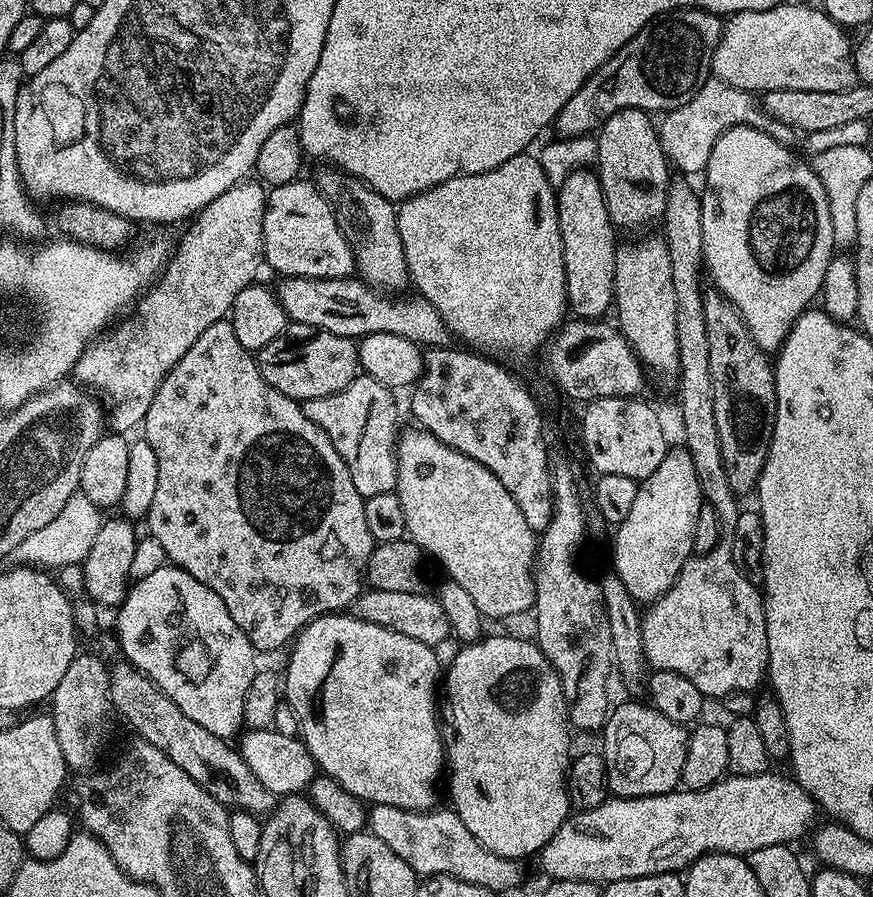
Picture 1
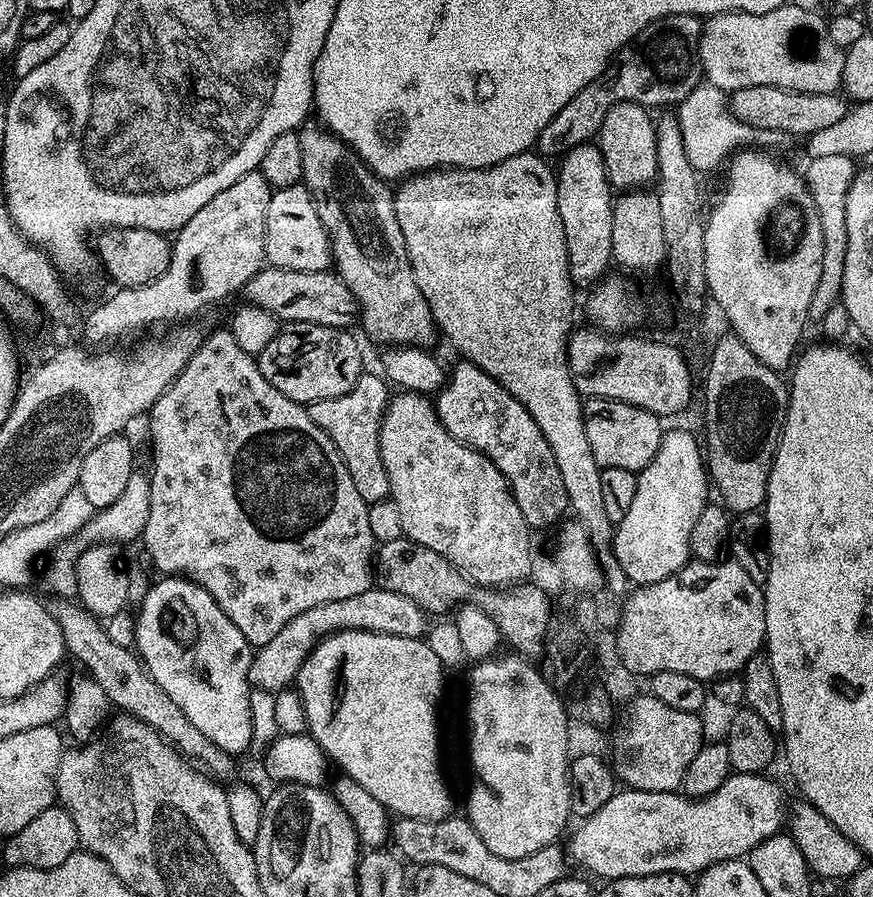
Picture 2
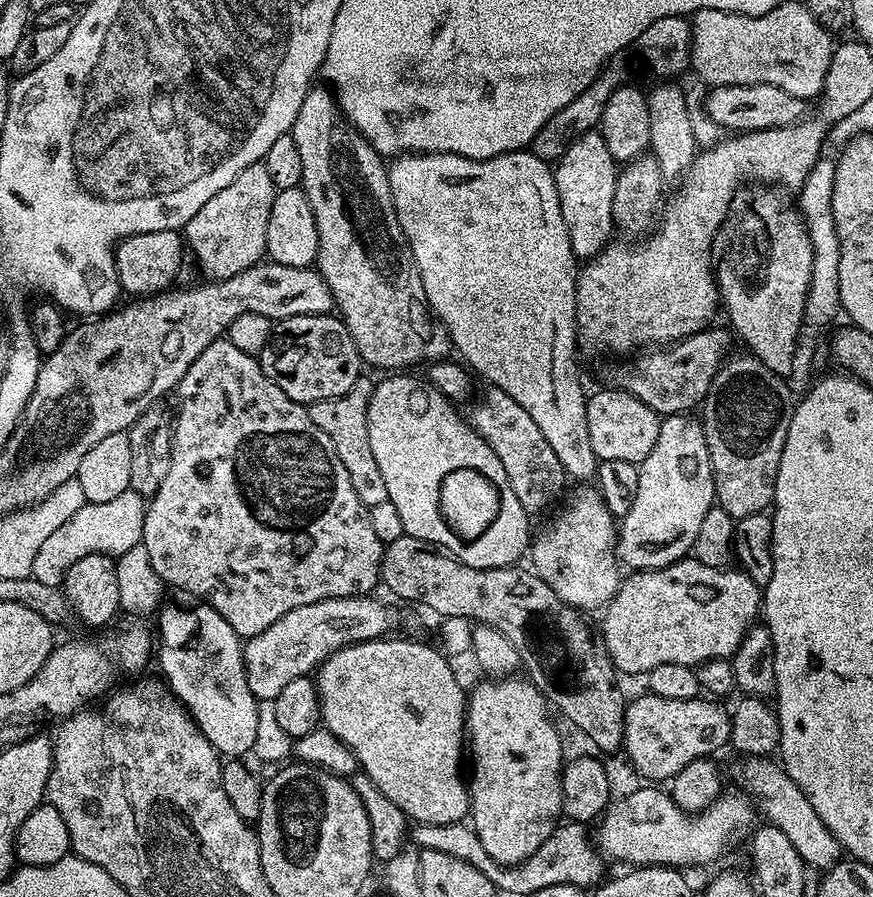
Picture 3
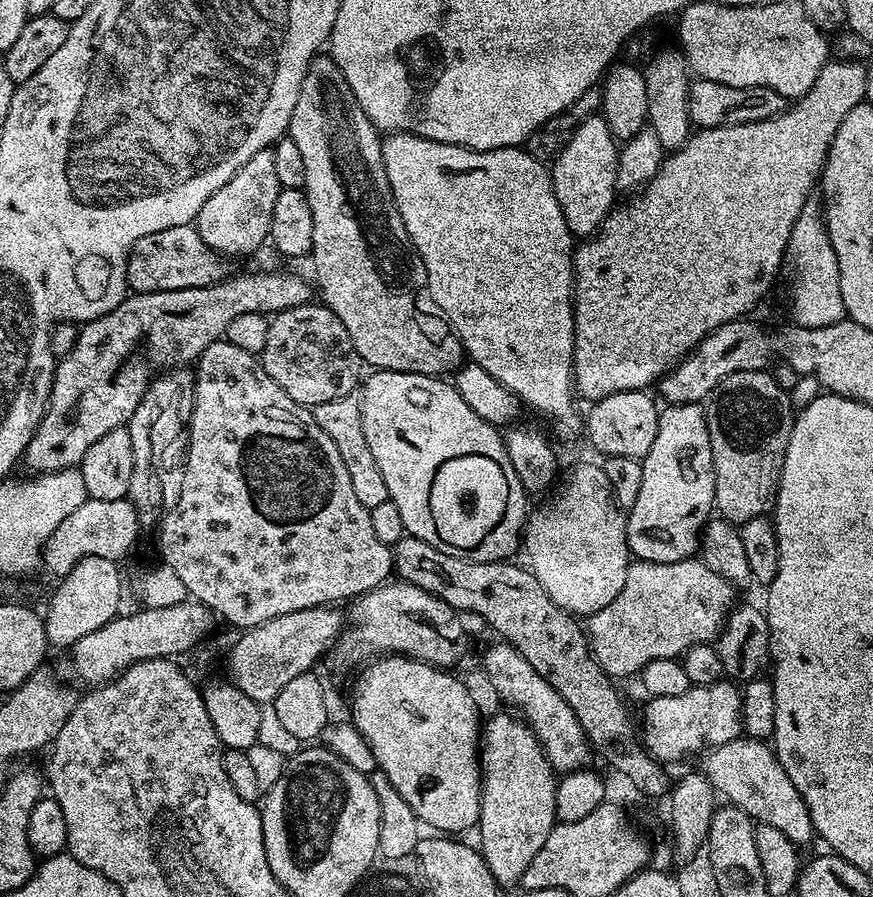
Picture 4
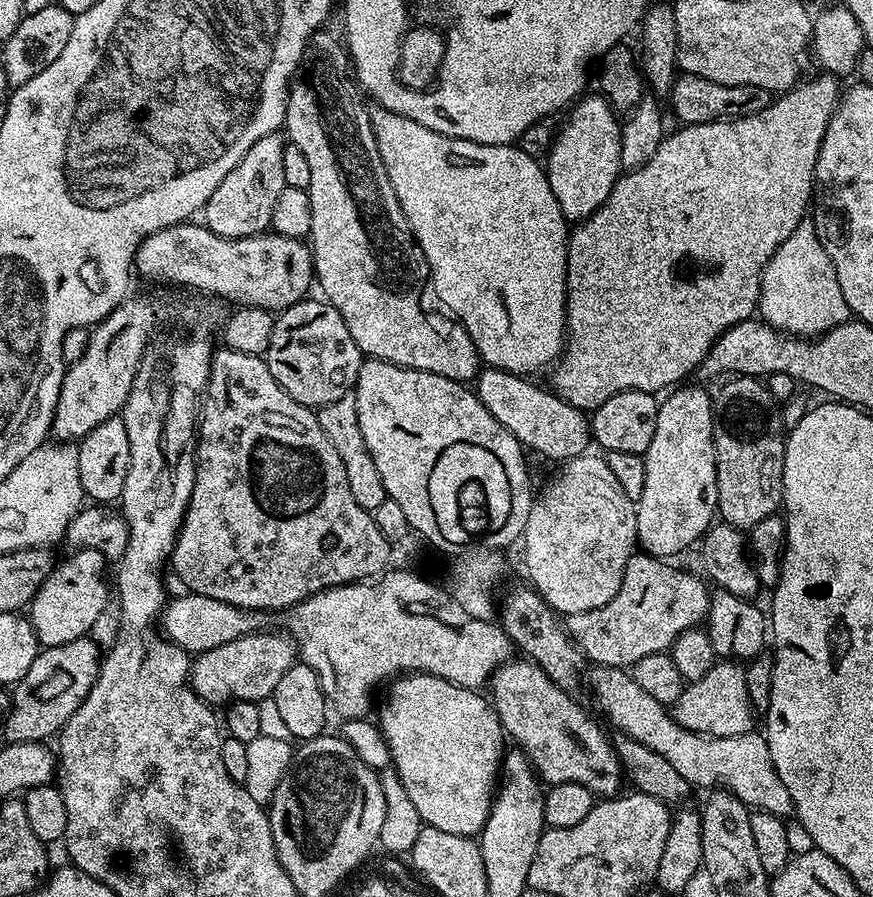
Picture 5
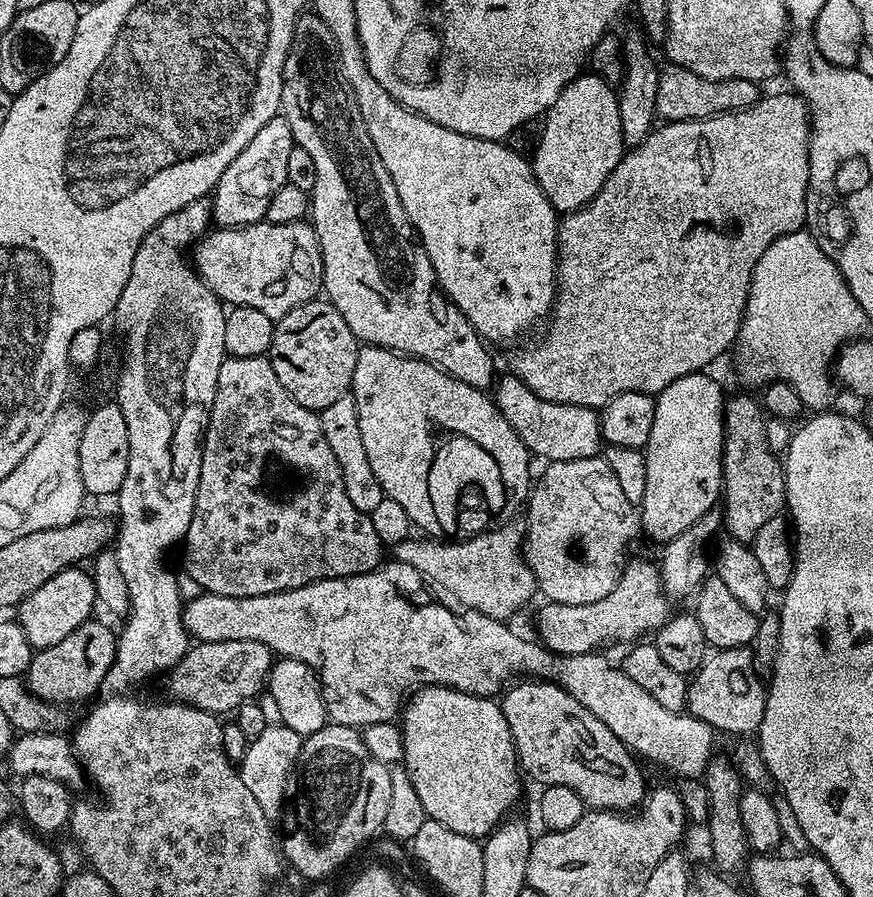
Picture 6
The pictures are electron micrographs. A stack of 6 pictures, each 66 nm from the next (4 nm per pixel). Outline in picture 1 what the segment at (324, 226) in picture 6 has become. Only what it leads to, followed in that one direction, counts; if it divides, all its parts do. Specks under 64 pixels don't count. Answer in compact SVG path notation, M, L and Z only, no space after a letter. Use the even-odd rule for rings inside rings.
M331 166L323 170L325 172L320 177L315 177L314 183L328 200L332 211L336 213L338 226L352 245L359 279L385 294L396 294L407 289L410 277L402 250L402 238L396 225L397 205L382 194L378 194L370 185L364 184L346 172Z

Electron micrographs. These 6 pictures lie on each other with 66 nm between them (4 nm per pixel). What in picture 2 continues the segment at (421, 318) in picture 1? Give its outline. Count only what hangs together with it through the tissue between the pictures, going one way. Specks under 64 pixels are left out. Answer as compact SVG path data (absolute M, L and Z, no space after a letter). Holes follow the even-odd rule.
M265 266L244 285L242 296L247 303L270 310L277 320L288 324L317 324L347 329L352 326L348 324L355 325L358 320L354 294L350 294L346 282L342 282L342 278L332 270L286 270Z

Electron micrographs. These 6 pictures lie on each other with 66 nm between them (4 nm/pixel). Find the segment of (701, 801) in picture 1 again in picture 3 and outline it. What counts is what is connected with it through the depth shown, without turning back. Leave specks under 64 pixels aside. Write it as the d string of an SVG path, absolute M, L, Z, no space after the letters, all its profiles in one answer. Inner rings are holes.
M644 787L648 788L636 788L621 800L613 799L599 817L600 829L594 832L594 840L609 861L621 860L628 864L624 866L667 866L677 870L692 865L708 866L727 850L733 837L740 840L745 835L745 839L758 820L753 801L736 790L725 791L709 808L693 814L683 812L671 795L660 789L663 787Z

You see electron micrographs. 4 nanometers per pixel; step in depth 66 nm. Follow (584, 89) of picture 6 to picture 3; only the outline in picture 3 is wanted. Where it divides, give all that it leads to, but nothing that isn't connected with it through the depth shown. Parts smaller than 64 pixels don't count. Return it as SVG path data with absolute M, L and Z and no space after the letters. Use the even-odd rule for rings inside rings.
M596 130L582 134L582 138L575 140L564 151L562 158L555 161L554 175L558 186L558 202L562 206L562 222L566 222L566 230L570 234L570 246L574 250L577 261L591 260L613 239L612 211L614 210L614 186L616 185L617 171L618 162L610 154L606 142Z

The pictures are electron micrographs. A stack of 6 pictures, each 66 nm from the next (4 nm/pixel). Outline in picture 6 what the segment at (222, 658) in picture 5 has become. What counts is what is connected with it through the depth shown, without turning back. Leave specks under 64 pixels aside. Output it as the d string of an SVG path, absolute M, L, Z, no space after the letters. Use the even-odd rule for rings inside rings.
M196 642L167 673L168 692L172 695L169 697L203 712L232 714L241 704L255 701L265 691L273 663L274 653L262 642Z

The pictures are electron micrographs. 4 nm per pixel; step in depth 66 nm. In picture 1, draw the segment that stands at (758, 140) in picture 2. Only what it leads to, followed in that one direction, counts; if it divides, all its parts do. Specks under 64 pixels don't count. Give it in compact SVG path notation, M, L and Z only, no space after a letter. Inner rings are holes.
M710 76L703 83L690 102L665 113L658 128L660 144L663 146L669 163L686 174L701 175L708 168L710 153L714 143L726 130L736 125L748 124L751 128L762 129L783 148L795 147L798 142L796 129L779 122L759 104L753 93L732 87L721 79Z

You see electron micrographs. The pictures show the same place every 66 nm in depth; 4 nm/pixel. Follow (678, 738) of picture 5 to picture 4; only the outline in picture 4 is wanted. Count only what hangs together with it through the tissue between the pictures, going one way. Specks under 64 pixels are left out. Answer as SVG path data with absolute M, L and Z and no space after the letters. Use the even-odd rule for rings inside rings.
M741 735L730 742L719 744L716 748L707 749L699 760L699 771L703 772L710 786L714 786L716 793L729 805L741 808L756 824L775 826L797 846L814 840L810 810L806 810L802 794L794 790L790 774L782 770L782 762L778 762L776 749L771 743Z

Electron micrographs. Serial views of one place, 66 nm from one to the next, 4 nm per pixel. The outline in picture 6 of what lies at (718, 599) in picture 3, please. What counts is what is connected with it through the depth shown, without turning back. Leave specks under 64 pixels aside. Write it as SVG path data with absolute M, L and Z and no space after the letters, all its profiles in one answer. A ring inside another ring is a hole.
M634 558L627 561L621 580L604 598L585 605L542 604L536 616L535 635L544 647L563 656L596 652L603 649L600 648L603 644L627 645L639 641L647 637L644 636L647 632L655 633L670 617L670 600L665 595L659 567L653 561L651 564Z

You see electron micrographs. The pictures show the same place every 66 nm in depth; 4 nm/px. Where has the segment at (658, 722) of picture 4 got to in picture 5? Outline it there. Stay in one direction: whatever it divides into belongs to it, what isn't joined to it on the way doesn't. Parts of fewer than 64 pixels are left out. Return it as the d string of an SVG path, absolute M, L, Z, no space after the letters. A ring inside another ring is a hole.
M716 662L704 677L685 683L684 692L674 705L676 721L686 730L700 732L703 736L733 736L753 731L754 709L746 688L745 665L740 662Z

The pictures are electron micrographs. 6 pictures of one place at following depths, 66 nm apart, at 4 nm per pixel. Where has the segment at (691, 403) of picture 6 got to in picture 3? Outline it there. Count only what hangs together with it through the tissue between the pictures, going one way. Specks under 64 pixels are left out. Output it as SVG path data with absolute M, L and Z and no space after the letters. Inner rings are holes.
M695 415L665 416L654 450L639 464L638 495L630 514L622 518L616 537L616 554L628 570L671 568L691 553L702 518L714 506L716 487L703 423Z

